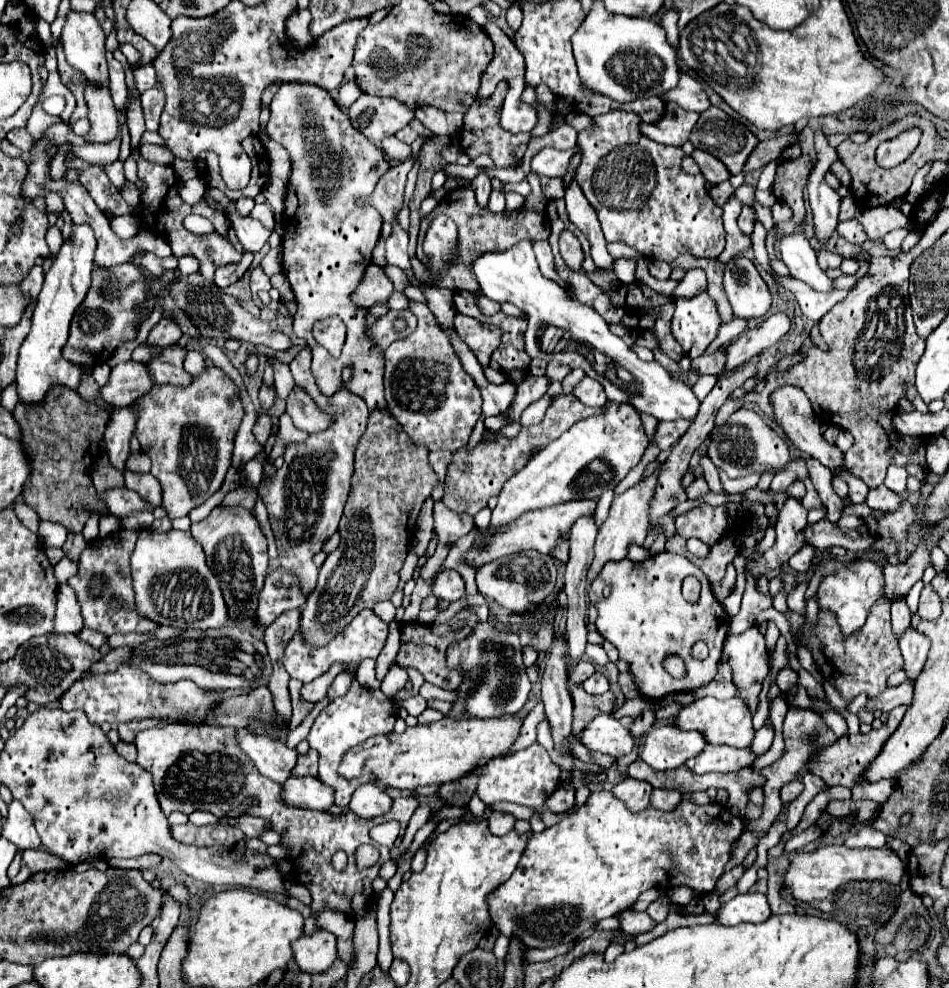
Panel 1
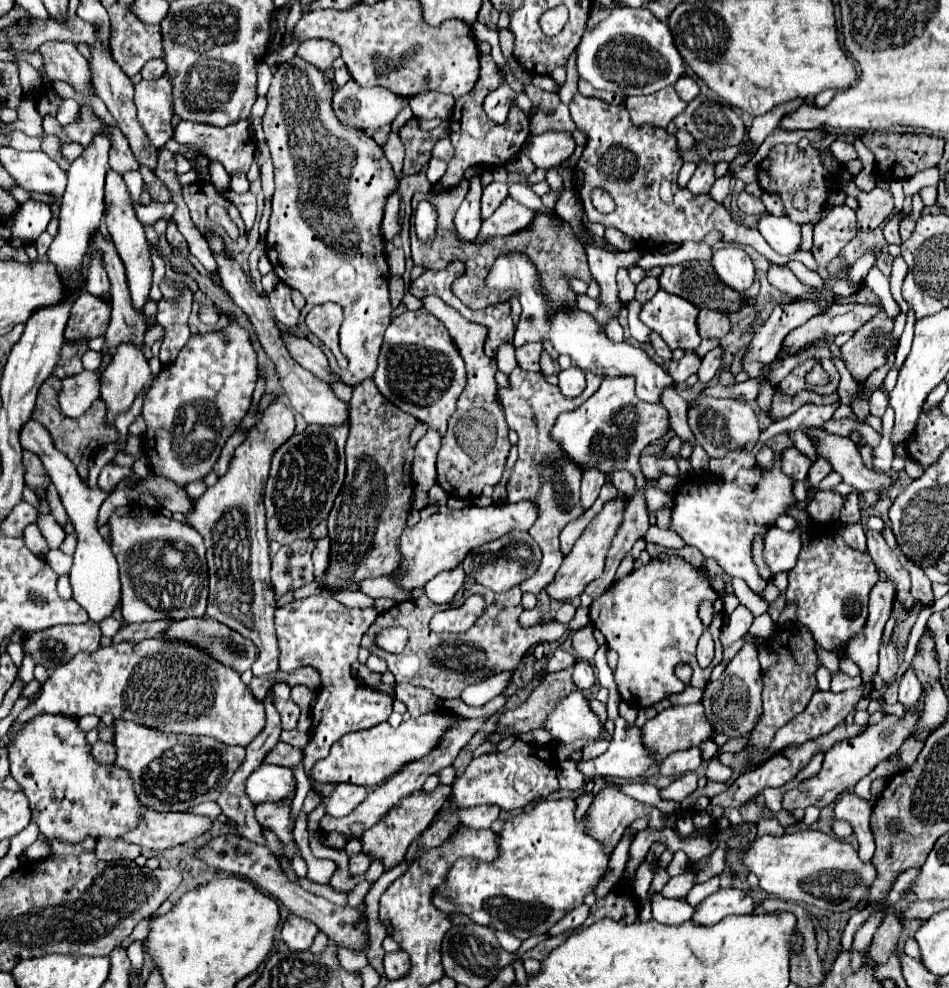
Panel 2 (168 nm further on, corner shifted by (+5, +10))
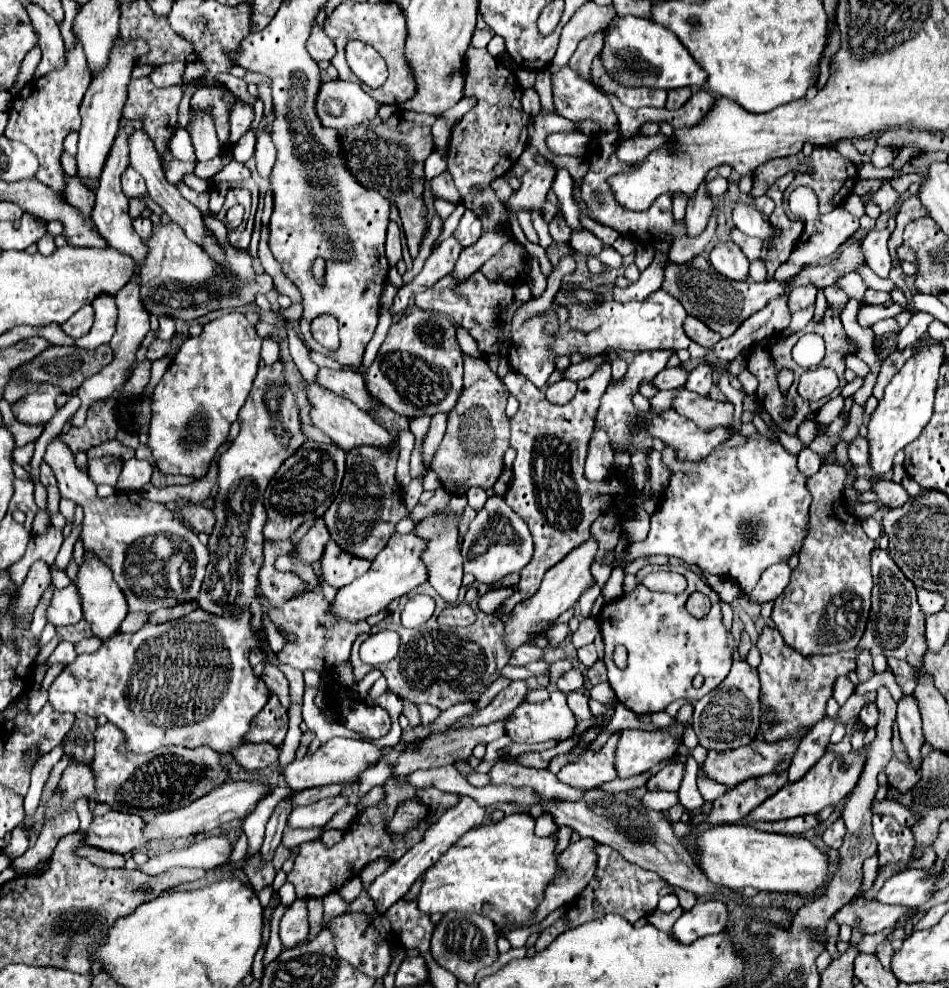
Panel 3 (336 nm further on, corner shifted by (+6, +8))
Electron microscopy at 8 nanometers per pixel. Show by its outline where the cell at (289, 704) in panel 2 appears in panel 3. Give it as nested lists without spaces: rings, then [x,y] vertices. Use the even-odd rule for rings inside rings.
[[[271,694],[263,712],[259,712],[259,716],[255,716],[255,720],[251,720],[247,740],[243,740],[243,742],[245,744],[267,742],[273,746],[281,746],[283,738],[287,734],[287,722],[289,722],[287,710],[279,704],[279,698],[275,694]],[[255,722],[261,722],[261,724],[255,724]]]

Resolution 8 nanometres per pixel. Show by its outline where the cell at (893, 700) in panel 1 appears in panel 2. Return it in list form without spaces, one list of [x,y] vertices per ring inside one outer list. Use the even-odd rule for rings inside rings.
[[[864,686],[846,690],[846,692],[840,692],[840,694],[834,694],[834,692],[816,692],[816,694],[812,696],[812,700],[808,702],[804,714],[798,714],[796,718],[792,718],[786,726],[782,726],[782,728],[776,732],[776,736],[774,736],[774,740],[772,740],[772,746],[770,746],[770,750],[768,750],[768,756],[780,752],[780,750],[786,748],[786,746],[804,744],[804,742],[808,742],[808,740],[812,740],[812,738],[818,738],[818,736],[822,736],[822,734],[832,732],[838,724],[844,724],[844,722],[846,722],[848,714],[856,710],[856,706],[858,706],[858,702],[860,702],[862,698],[864,698]]]

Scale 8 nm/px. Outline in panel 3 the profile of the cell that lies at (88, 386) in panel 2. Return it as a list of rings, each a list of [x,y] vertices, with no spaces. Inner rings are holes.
[[[41,384],[33,394],[27,394],[11,404],[13,416],[23,424],[47,424],[55,412],[55,398],[61,390],[53,384]]]

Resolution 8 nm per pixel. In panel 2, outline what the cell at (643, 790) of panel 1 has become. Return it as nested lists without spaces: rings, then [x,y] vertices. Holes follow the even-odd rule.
[[[608,784],[606,788],[602,788],[602,790],[596,794],[596,798],[594,798],[594,802],[590,804],[590,808],[588,808],[586,814],[588,814],[588,816],[586,816],[588,834],[594,836],[596,840],[604,842],[604,848],[606,848],[608,852],[614,850],[616,842],[620,840],[620,834],[624,834],[624,830],[626,830],[634,820],[638,820],[638,818],[646,818],[646,820],[648,820],[648,830],[664,830],[664,828],[668,826],[668,820],[670,820],[670,828],[674,828],[674,826],[676,826],[676,820],[678,820],[678,814],[676,814],[676,812],[674,812],[674,814],[662,814],[658,808],[648,806],[648,804],[644,804],[644,802],[638,802],[638,800],[626,796],[620,788],[616,788],[616,784]]]

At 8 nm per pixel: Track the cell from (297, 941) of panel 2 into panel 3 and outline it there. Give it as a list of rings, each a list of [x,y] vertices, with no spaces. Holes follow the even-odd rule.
[[[295,900],[287,912],[281,918],[279,924],[279,936],[285,948],[295,948],[297,942],[305,940],[309,934],[309,922],[307,922],[307,904],[305,900]]]

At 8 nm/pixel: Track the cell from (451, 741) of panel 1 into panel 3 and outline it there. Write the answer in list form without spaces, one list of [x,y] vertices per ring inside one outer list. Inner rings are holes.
[[[331,738],[323,742],[311,756],[305,756],[301,760],[293,760],[283,768],[285,782],[293,792],[307,790],[313,786],[327,786],[327,784],[355,784],[357,776],[371,764],[375,764],[381,756],[381,748],[369,742],[351,740],[351,738]]]

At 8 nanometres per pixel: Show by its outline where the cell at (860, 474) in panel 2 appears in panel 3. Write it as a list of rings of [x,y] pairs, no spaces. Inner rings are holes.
[[[885,478],[873,482],[873,492],[877,494],[879,502],[887,508],[901,508],[909,500],[909,494],[905,492],[905,488],[901,484],[895,484]]]

